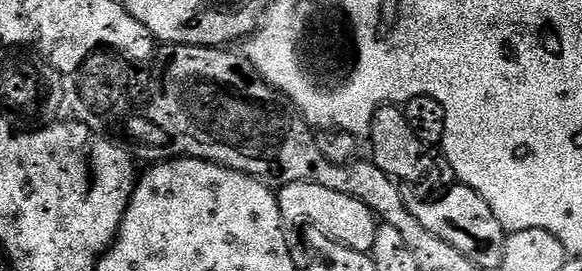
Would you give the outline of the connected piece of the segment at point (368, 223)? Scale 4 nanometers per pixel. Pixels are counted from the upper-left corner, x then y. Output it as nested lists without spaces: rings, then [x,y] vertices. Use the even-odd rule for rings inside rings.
[[[286,182],[279,187],[280,211],[289,223],[304,222],[319,226],[330,238],[363,254],[374,248],[378,219],[370,207],[354,196],[336,192],[317,182]]]

